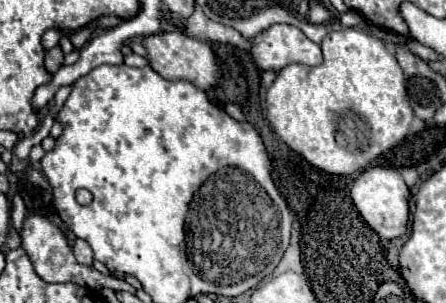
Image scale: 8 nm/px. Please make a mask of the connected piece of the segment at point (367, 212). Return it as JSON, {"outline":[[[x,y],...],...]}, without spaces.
{"outline":[[[373,166],[365,170],[351,188],[351,198],[363,216],[363,220],[381,236],[387,240],[399,238],[407,232],[409,224],[409,198],[411,192],[407,184],[403,182],[401,174],[395,168],[383,168],[383,166]]]}

